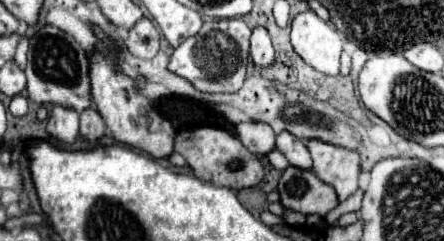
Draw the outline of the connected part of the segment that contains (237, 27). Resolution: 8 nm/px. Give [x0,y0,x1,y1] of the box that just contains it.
[169,18,251,92]

